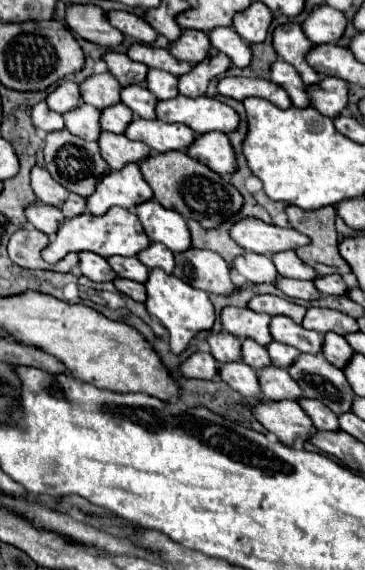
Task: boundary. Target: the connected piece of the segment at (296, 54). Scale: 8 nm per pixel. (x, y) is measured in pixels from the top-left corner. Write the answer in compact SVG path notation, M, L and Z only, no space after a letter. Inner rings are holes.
M288 22L288 24L276 26L272 34L272 42L274 42L276 54L298 70L306 86L318 82L318 74L304 60L304 54L312 48L312 42L304 36L300 24Z

